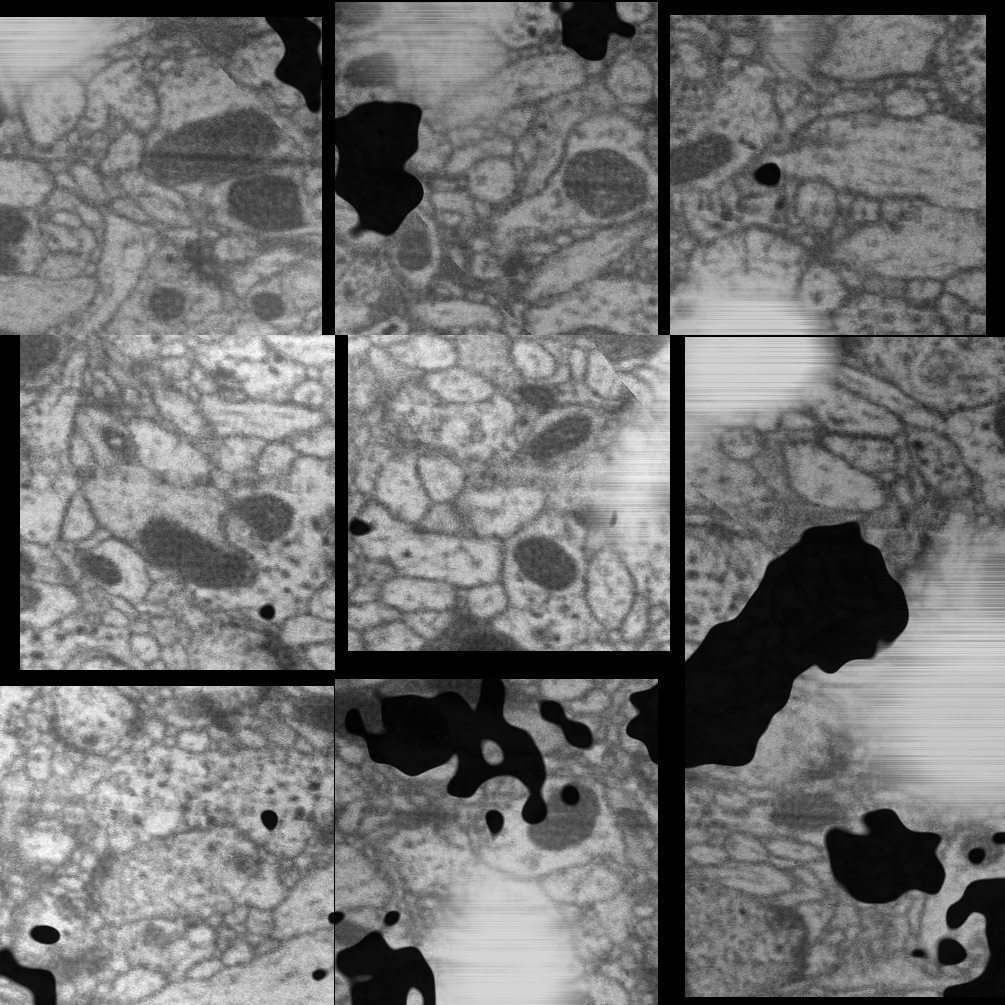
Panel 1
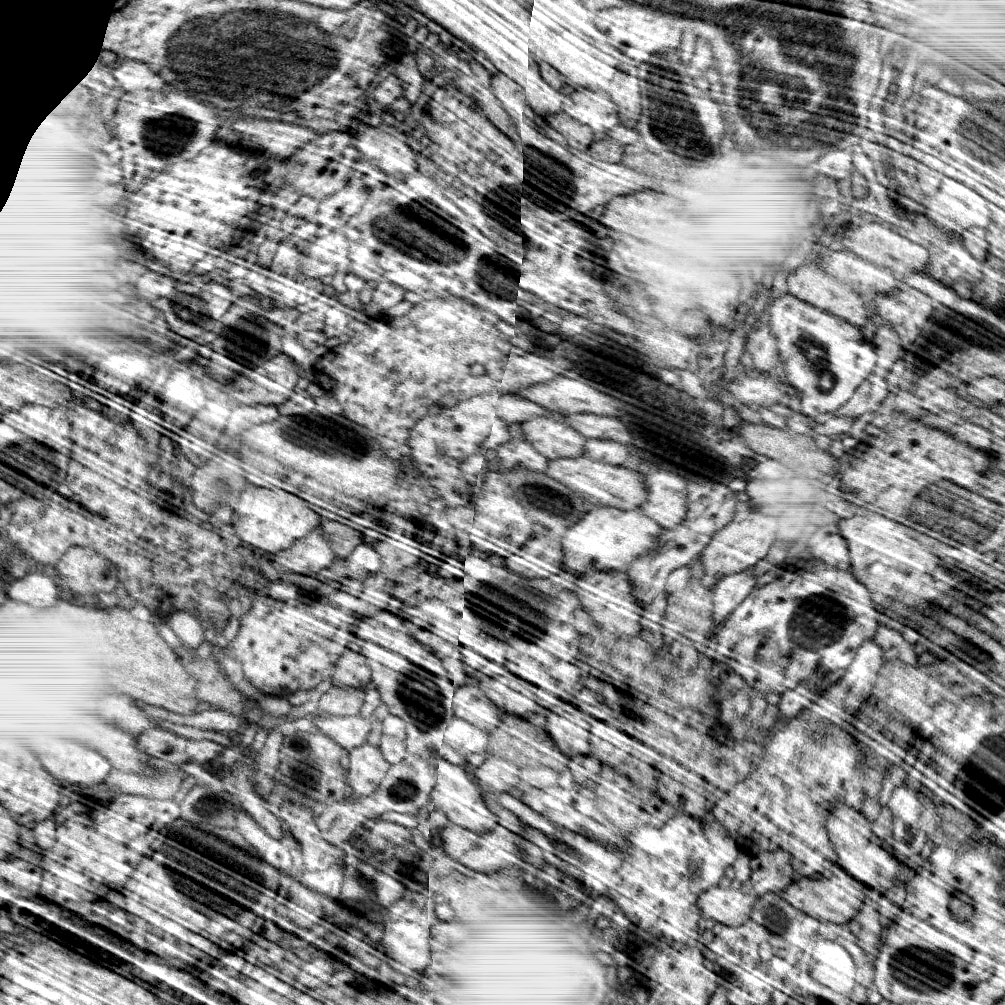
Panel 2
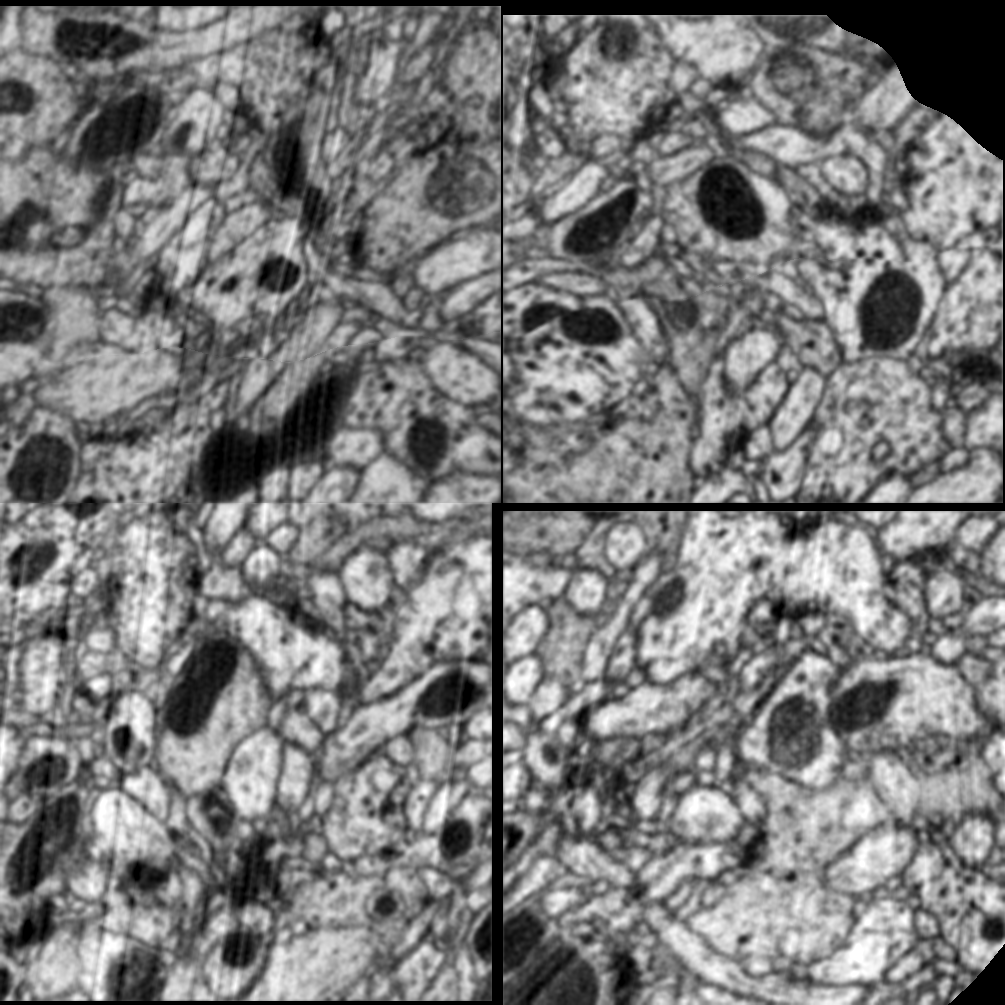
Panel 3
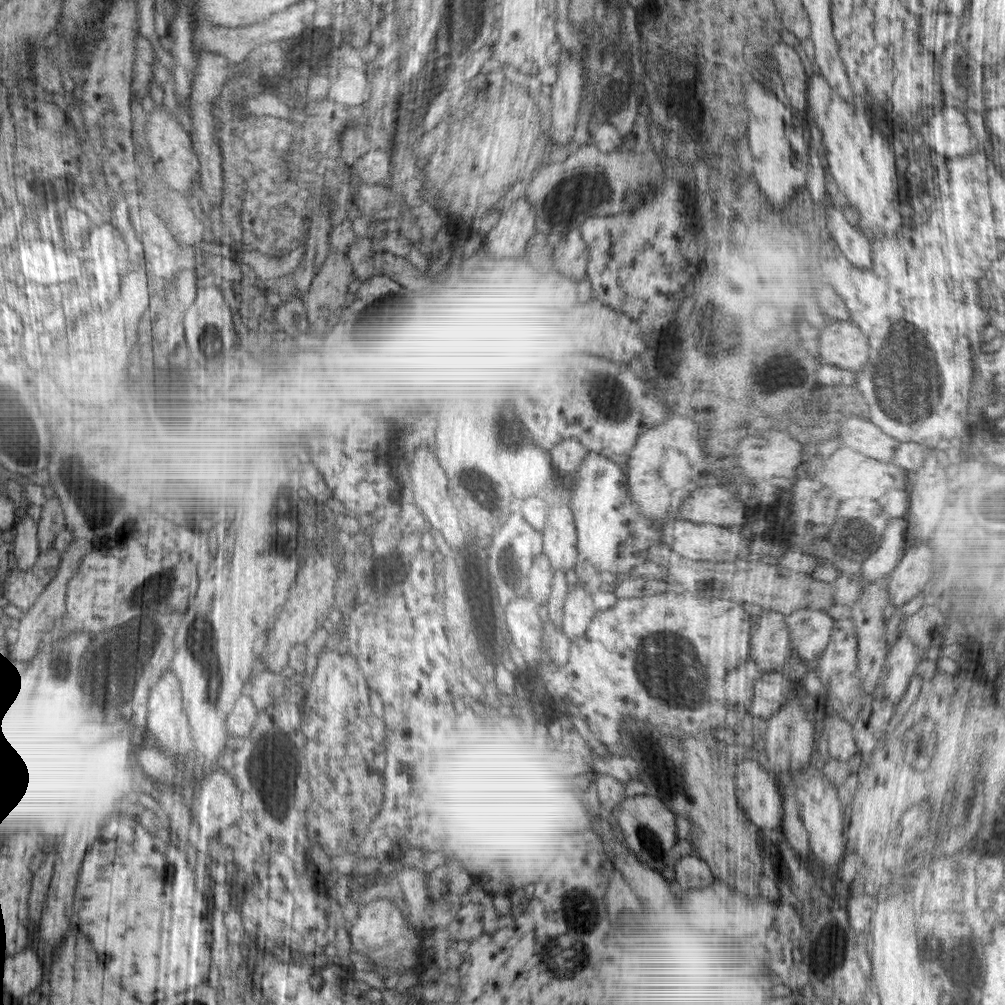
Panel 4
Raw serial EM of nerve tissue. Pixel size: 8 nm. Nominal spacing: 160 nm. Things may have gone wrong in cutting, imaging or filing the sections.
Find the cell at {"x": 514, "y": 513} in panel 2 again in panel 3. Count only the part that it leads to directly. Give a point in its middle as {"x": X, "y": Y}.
{"x": 366, "y": 580}

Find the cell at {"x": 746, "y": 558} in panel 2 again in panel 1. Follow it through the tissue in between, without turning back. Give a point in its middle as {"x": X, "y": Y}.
{"x": 607, "y": 591}

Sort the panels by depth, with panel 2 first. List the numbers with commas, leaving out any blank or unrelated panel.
2, 3, 1, 4

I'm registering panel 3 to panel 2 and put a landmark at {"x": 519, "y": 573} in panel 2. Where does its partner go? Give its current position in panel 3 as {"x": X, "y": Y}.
{"x": 410, "y": 556}

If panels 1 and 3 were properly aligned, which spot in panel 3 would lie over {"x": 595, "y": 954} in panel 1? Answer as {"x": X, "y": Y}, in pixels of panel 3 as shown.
{"x": 219, "y": 167}

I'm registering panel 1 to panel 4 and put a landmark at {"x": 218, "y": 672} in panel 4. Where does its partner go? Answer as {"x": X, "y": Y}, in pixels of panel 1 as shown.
{"x": 237, "y": 998}

